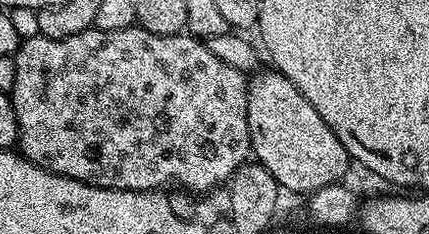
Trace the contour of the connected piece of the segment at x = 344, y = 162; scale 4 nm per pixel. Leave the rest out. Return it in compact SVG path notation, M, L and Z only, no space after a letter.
M260 69L248 79L248 128L251 154L285 192L315 193L345 177L350 164L348 150L334 137L334 129L318 117L318 109L302 97L290 80L275 69Z

